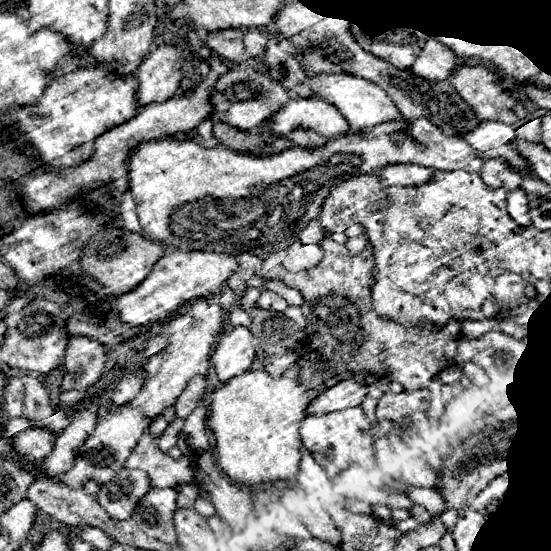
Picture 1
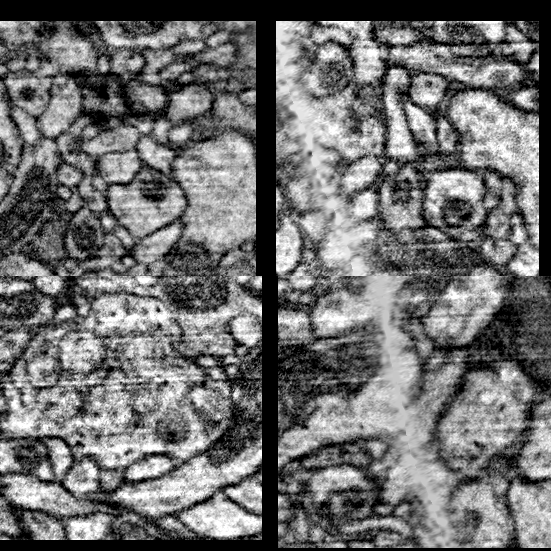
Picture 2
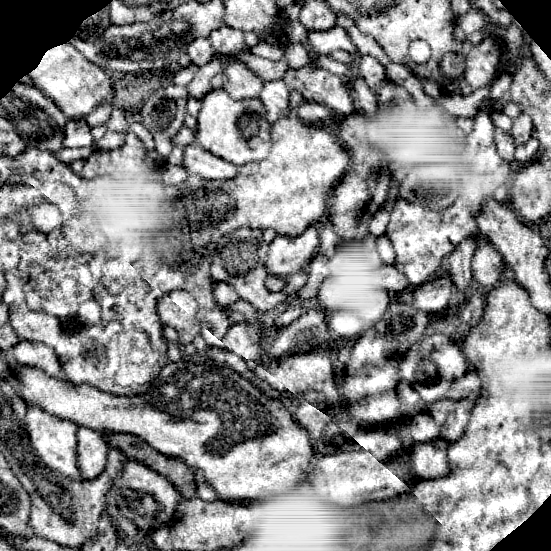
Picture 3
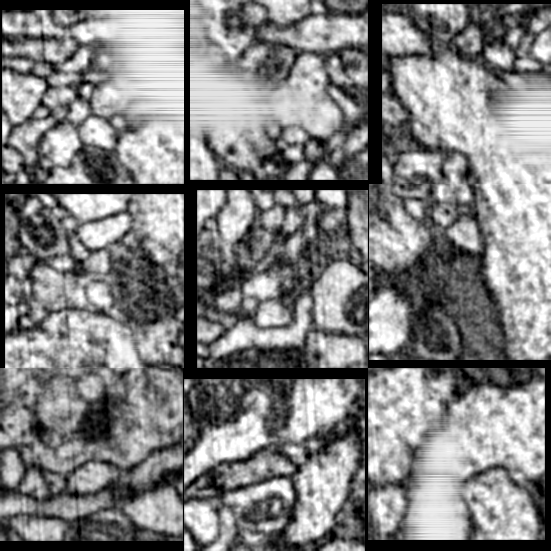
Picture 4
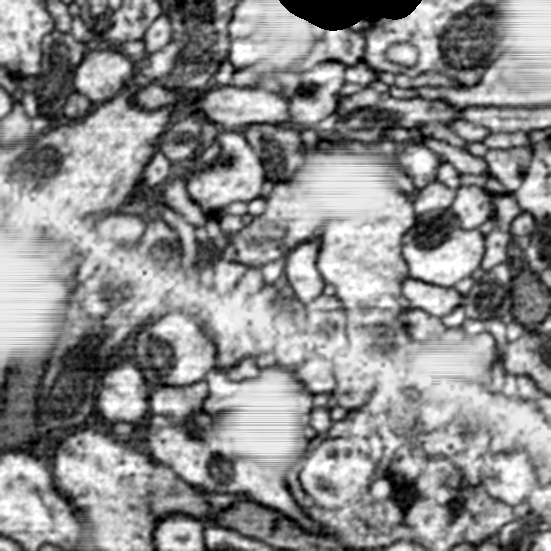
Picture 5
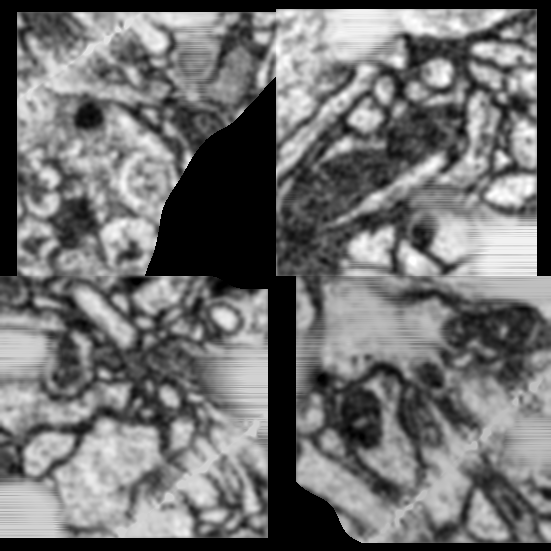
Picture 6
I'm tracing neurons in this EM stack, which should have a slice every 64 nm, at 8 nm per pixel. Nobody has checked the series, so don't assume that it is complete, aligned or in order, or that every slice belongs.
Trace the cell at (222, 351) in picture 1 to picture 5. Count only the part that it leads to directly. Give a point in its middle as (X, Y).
(300, 266)

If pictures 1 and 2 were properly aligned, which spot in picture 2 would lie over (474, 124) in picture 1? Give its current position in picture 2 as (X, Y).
(112, 535)

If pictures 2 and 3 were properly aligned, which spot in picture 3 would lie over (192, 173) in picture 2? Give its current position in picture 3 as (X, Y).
(286, 145)

